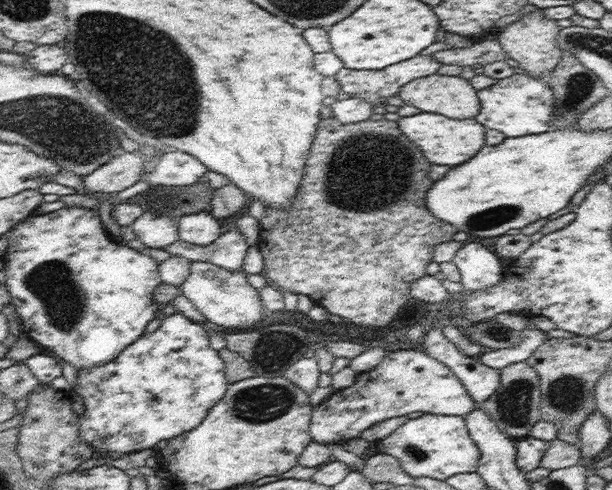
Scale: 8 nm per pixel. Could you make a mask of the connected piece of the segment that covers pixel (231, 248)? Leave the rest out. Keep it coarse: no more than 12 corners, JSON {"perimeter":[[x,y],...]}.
{"perimeter":[[235,224],[207,246],[177,240],[164,250],[241,270],[250,246]]}

